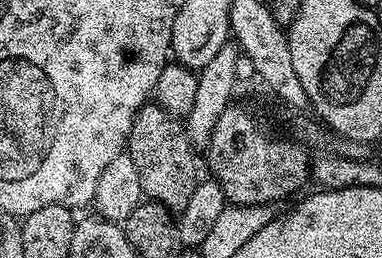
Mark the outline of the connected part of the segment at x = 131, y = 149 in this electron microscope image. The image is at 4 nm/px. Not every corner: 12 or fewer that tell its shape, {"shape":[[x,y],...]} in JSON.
{"shape":[[141,107],[125,153],[144,199],[189,204],[196,151],[185,125]]}

